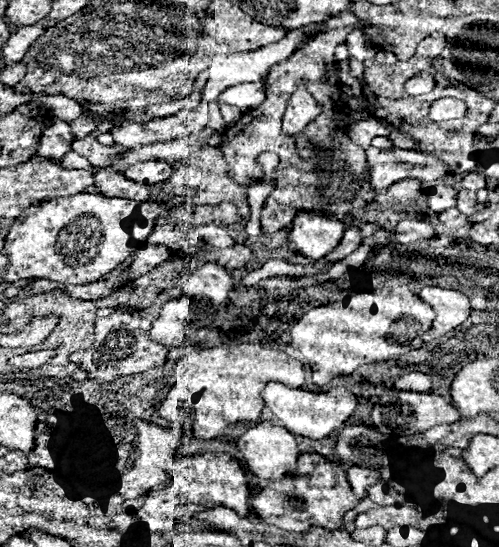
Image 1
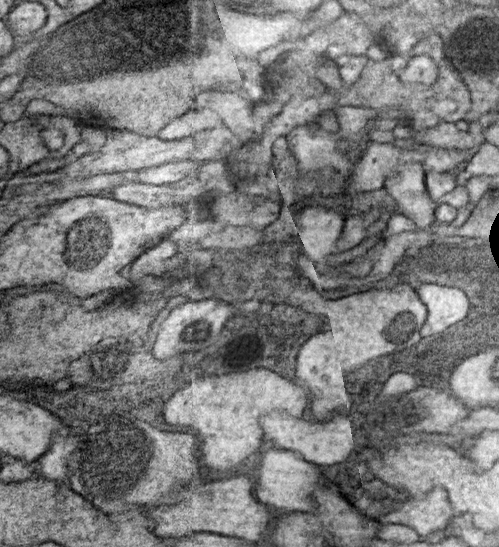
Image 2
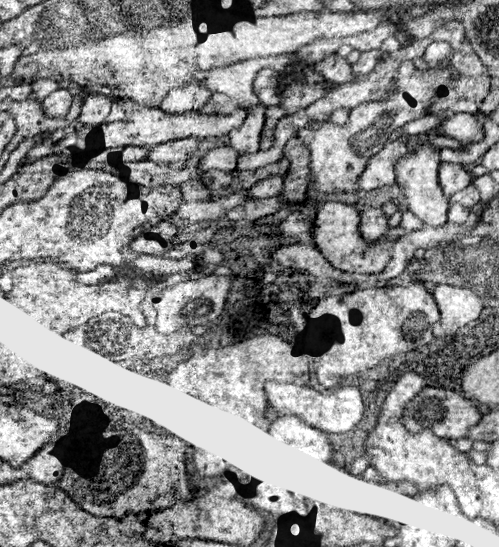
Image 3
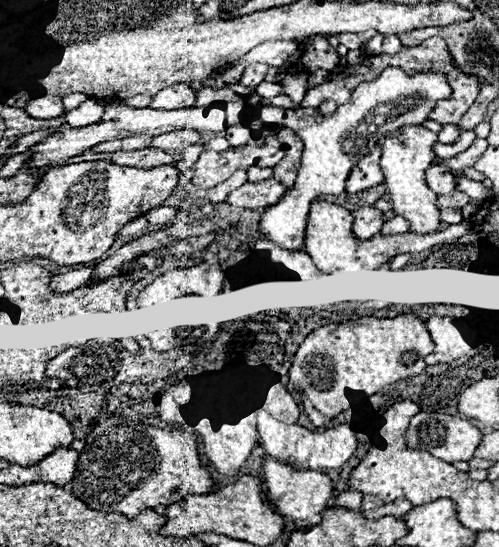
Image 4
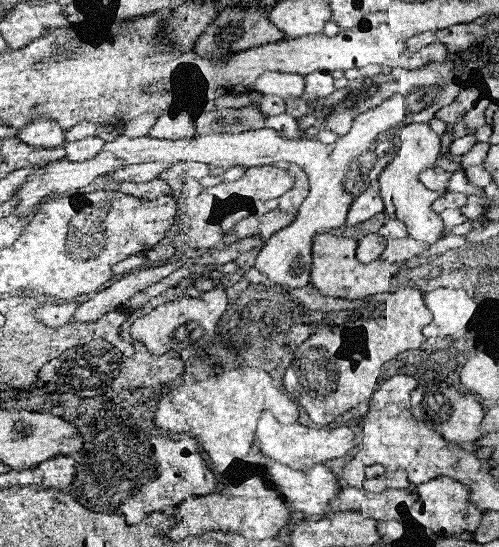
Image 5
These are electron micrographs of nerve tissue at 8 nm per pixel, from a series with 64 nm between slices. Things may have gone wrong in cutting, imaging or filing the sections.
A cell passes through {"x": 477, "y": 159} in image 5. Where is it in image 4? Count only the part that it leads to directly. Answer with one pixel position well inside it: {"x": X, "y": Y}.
{"x": 465, "y": 161}

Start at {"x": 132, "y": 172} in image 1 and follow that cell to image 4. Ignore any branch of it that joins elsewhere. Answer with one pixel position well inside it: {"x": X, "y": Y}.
{"x": 182, "y": 138}

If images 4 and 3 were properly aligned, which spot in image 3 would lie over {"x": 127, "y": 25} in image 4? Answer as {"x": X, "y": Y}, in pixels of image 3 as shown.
{"x": 138, "y": 17}

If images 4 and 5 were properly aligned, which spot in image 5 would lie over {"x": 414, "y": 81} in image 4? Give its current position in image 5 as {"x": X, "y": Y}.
{"x": 415, "y": 84}

